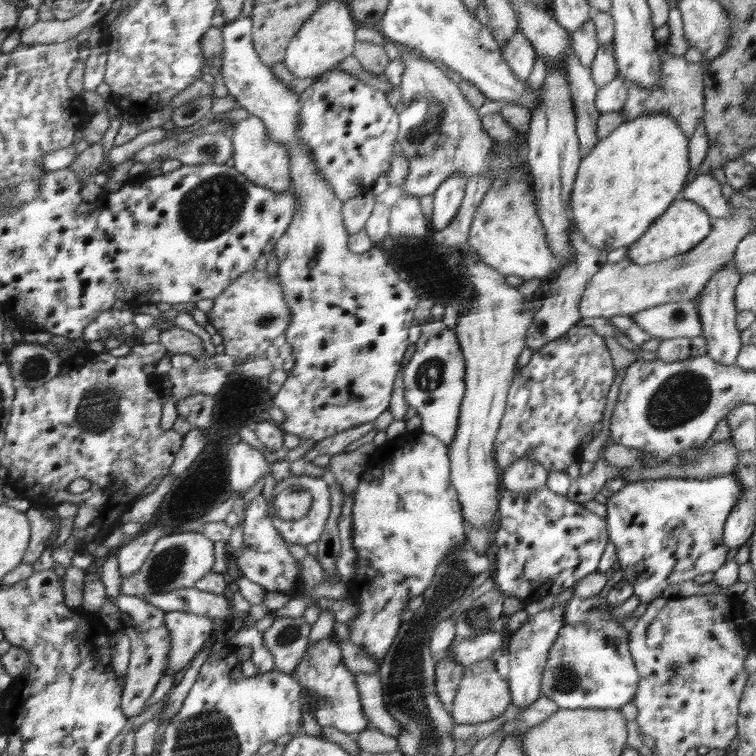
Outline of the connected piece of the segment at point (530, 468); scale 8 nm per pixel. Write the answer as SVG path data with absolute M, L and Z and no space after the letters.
M522 458L508 467L502 476L502 487L518 495L538 491L547 485L548 470L534 459Z

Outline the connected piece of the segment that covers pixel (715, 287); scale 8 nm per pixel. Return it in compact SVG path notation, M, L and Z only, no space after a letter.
M732 261L722 263L720 268L706 281L699 302L699 314L703 326L703 337L707 346L706 354L723 365L734 365L742 348L741 331L737 329L737 306L735 290L741 280Z

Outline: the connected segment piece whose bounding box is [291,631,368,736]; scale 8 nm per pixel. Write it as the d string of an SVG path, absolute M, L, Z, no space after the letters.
M334 631L321 641L307 646L306 652L302 655L291 677L301 686L302 701L308 705L310 714L316 718L316 722L318 722L320 726L334 726L334 728L337 728L340 732L346 733L349 736L362 732L362 730L368 726L368 724L366 724L366 718L364 718L364 714L362 714L362 704L360 704L361 695L358 684L354 682L354 676L352 676L352 674L346 670L346 666L344 666L342 651Z

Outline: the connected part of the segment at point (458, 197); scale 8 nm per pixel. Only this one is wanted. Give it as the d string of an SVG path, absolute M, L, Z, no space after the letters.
M460 173L445 178L440 188L433 194L433 217L430 222L439 231L445 229L458 214L465 195L467 178Z

